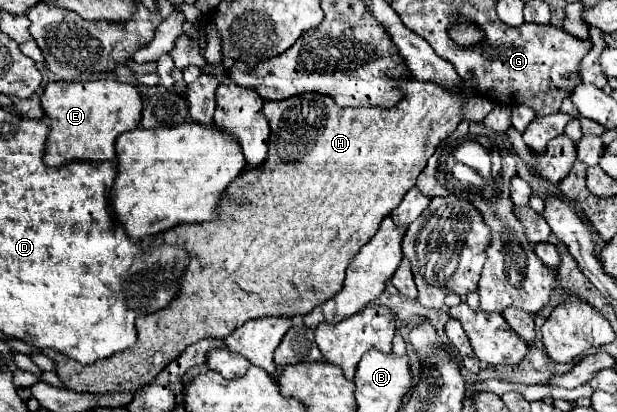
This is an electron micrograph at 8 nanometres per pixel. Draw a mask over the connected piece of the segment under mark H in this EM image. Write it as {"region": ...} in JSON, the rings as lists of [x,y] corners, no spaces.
{"region":[[[398,78],[394,84],[404,92],[404,100],[386,110],[376,106],[340,108],[332,96],[320,92],[264,102],[264,114],[272,130],[268,158],[256,168],[246,168],[238,182],[228,186],[228,194],[224,194],[224,202],[220,202],[222,216],[218,220],[180,224],[160,234],[160,242],[184,240],[190,252],[190,266],[182,276],[180,298],[176,298],[172,306],[136,320],[138,342],[132,348],[90,366],[70,364],[70,358],[64,358],[64,354],[44,348],[42,354],[58,364],[56,372],[66,388],[92,394],[126,390],[134,394],[140,386],[152,382],[168,362],[176,360],[190,344],[202,338],[222,340],[252,318],[300,318],[340,292],[352,256],[376,234],[380,222],[416,184],[418,174],[438,144],[462,122],[462,110],[470,100],[468,96],[478,94],[468,82],[464,82],[462,88],[446,88],[436,82]]]}

